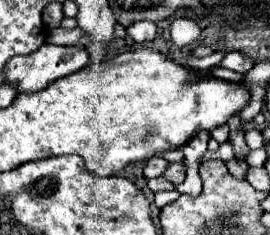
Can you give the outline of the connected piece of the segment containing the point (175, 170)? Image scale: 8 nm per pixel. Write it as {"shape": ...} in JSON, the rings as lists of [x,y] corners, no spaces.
{"shape":[[[181,160],[181,162],[173,162],[173,164],[169,164],[169,168],[167,168],[167,172],[163,174],[163,178],[167,178],[167,180],[171,180],[173,184],[181,184],[183,180],[185,180],[185,160]]]}

